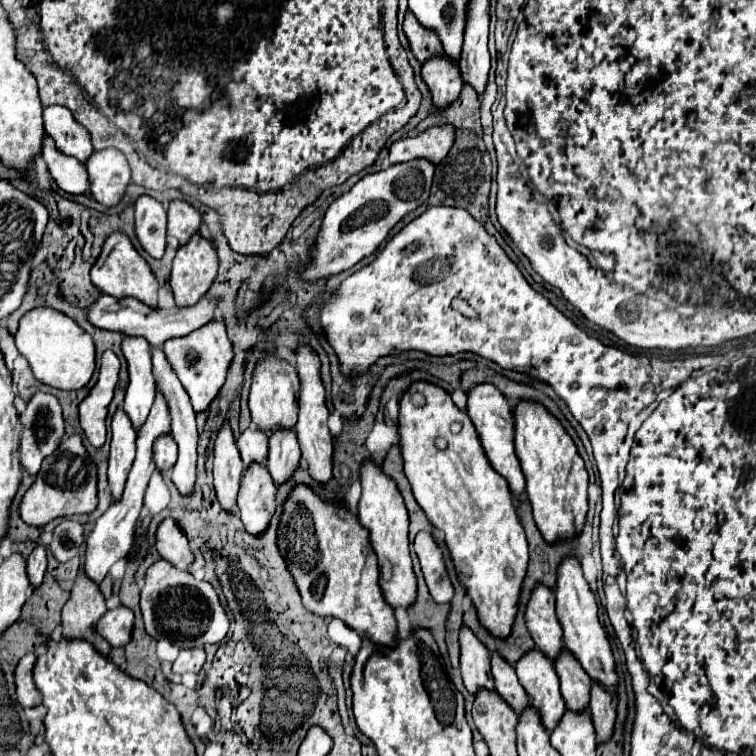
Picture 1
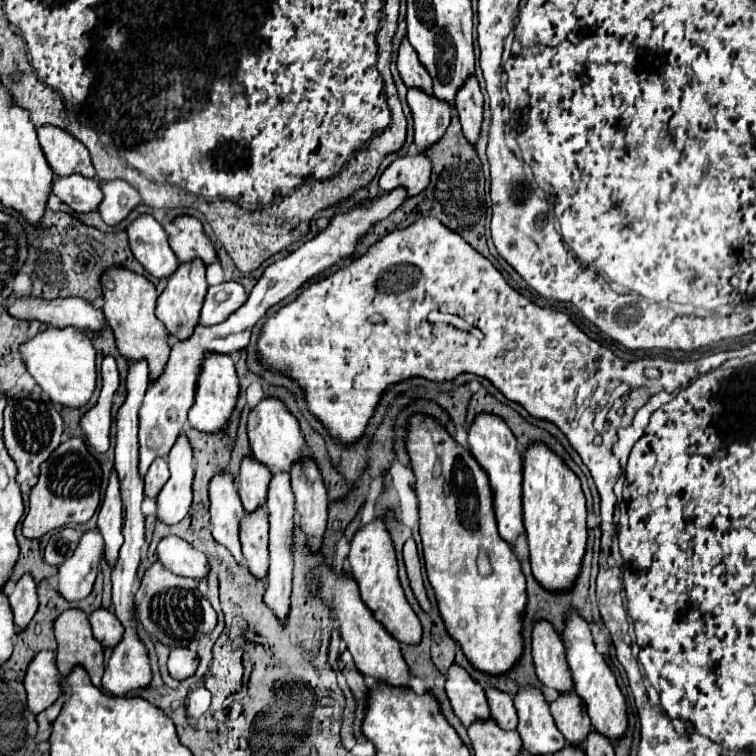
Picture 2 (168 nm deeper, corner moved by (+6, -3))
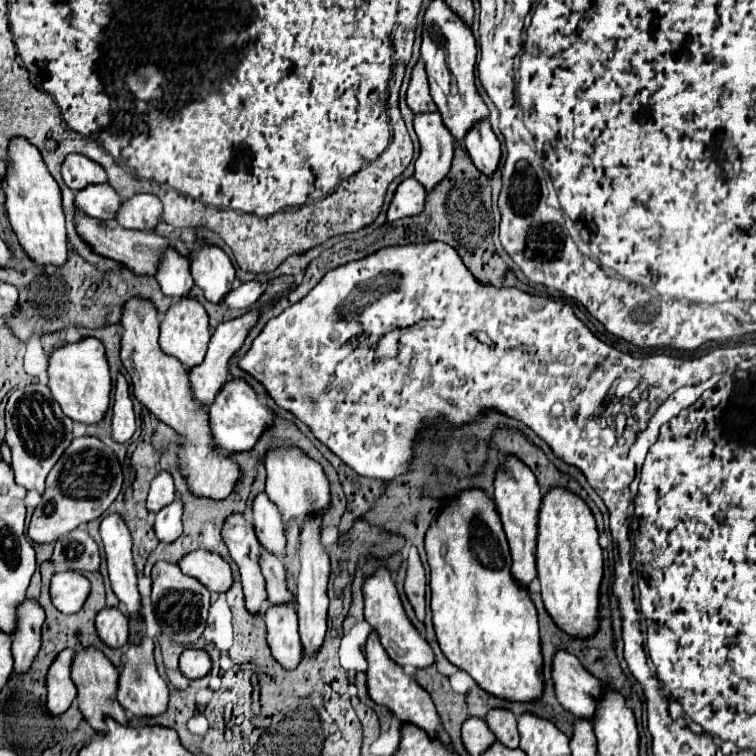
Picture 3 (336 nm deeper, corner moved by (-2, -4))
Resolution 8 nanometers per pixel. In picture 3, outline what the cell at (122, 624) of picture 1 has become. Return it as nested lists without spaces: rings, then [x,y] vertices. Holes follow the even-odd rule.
[[[102,609],[96,615],[96,633],[100,641],[112,649],[120,649],[128,643],[128,619],[120,609]]]

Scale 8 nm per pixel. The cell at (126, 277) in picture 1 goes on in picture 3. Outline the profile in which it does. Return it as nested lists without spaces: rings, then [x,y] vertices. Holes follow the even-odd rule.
[[[130,299],[122,313],[120,325],[122,325],[120,359],[132,379],[134,397],[158,421],[166,423],[180,435],[178,469],[180,469],[182,477],[186,479],[190,493],[192,495],[196,493],[198,497],[208,497],[208,499],[226,499],[226,495],[230,495],[230,491],[234,491],[238,479],[242,477],[242,469],[228,455],[214,453],[214,449],[218,445],[214,443],[214,437],[212,437],[212,431],[208,425],[210,423],[208,409],[202,407],[194,399],[194,395],[190,391],[188,371],[182,367],[182,363],[178,363],[178,359],[174,359],[170,355],[164,355],[158,345],[160,319],[158,319],[154,305],[144,299]]]

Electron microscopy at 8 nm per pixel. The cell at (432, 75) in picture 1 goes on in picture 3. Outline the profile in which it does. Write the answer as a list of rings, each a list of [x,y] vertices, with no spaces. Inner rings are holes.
[[[424,113],[414,117],[414,131],[420,141],[420,157],[416,159],[414,179],[430,193],[450,171],[454,157],[454,139],[442,125],[438,113]]]

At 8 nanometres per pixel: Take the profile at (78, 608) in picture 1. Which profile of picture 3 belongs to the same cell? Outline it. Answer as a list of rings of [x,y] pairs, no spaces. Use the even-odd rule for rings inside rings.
[[[94,647],[78,653],[76,659],[74,659],[74,663],[72,663],[72,681],[78,687],[78,697],[76,697],[78,699],[78,707],[80,707],[82,715],[84,715],[84,719],[90,723],[90,727],[94,731],[98,731],[98,733],[100,731],[106,733],[104,719],[108,719],[108,717],[112,717],[118,723],[128,725],[128,715],[120,707],[120,703],[116,701],[118,677],[120,677],[120,673],[116,671],[116,667],[108,661],[108,657],[102,651],[98,651]]]

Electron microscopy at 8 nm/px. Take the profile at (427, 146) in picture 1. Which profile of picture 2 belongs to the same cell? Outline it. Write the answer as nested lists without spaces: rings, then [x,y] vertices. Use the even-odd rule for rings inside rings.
[[[406,154],[394,160],[380,176],[382,190],[406,186],[408,196],[420,194],[430,182],[430,158],[426,154]]]

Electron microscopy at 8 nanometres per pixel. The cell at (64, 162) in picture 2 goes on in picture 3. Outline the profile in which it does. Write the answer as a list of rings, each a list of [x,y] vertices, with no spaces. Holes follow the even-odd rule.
[[[72,153],[66,157],[64,165],[62,165],[62,177],[64,177],[64,183],[70,187],[70,189],[84,189],[88,185],[98,185],[98,183],[106,183],[106,171],[86,159],[84,155],[78,155],[78,153]]]

